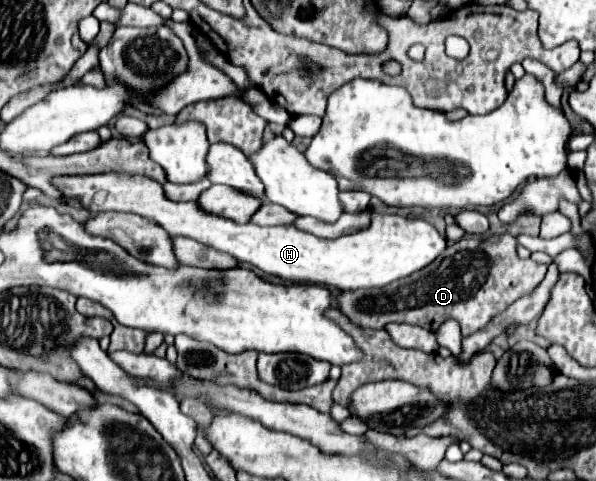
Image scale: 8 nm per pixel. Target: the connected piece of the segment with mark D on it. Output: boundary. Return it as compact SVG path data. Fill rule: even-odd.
M502 234L502 236L490 236L490 238L462 238L454 244L450 244L440 256L438 260L434 260L430 266L422 268L420 272L414 272L390 286L384 288L370 288L370 290L354 290L354 292L342 292L340 294L340 310L358 326L362 328L372 328L372 330L380 330L390 322L408 322L408 324L416 324L422 326L430 332L436 332L446 320L458 320L462 336L472 336L474 332L478 332L480 328L486 328L486 324L502 314L510 304L514 304L520 296L532 292L544 278L548 266L546 264L538 264L532 258L520 258L518 252L518 242L514 236L510 234Z

